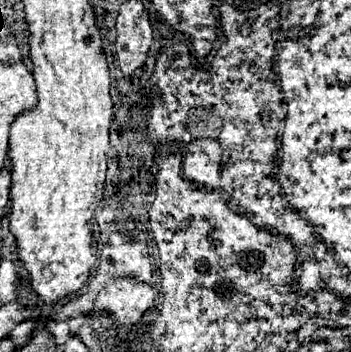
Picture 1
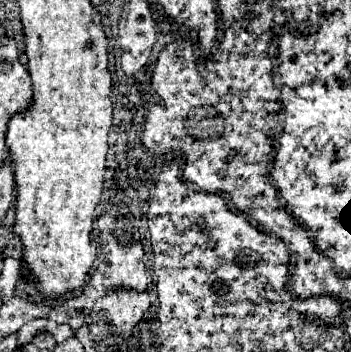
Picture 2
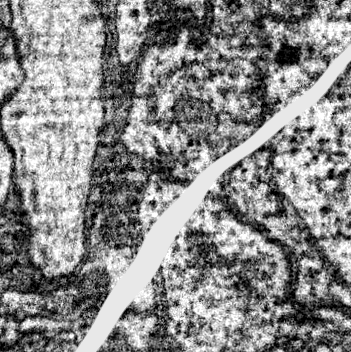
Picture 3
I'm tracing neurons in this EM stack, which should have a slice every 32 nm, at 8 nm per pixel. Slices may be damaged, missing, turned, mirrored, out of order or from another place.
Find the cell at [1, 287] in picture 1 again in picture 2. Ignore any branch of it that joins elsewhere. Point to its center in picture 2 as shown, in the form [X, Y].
[5, 289]

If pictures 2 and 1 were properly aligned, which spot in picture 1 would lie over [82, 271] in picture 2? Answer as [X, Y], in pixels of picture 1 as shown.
[82, 269]

